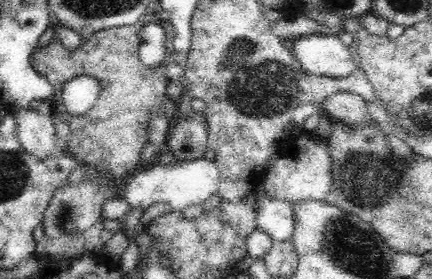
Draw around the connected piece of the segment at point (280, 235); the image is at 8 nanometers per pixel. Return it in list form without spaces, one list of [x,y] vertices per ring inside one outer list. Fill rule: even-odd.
[[[267,197],[257,206],[257,227],[273,238],[273,241],[292,239],[293,226],[295,217],[292,203]]]

